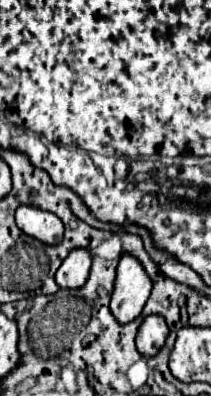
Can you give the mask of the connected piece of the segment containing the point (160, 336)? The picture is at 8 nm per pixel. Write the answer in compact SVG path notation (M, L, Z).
M161 315L145 317L139 327L139 333L137 333L139 353L145 357L157 355L157 351L165 345L167 335L169 335L169 327Z

